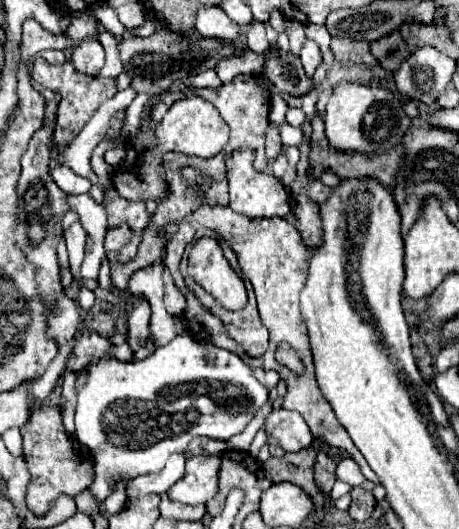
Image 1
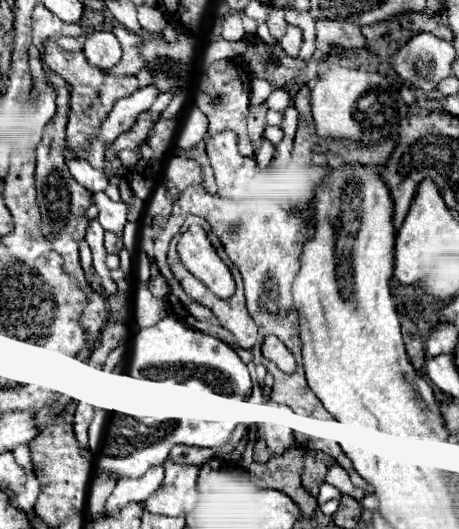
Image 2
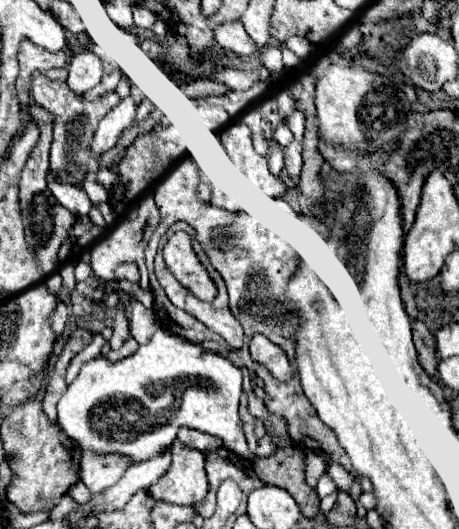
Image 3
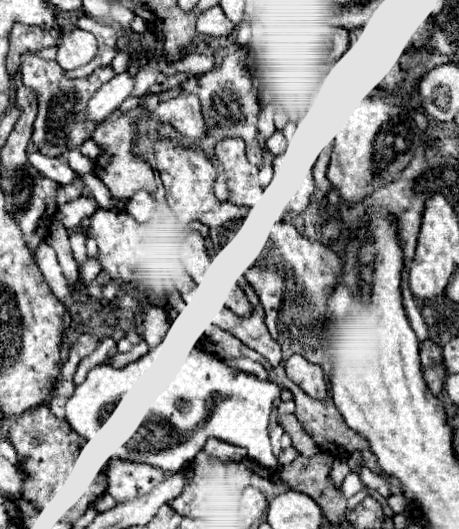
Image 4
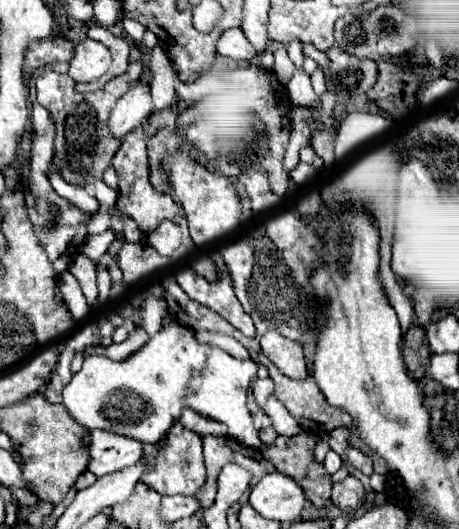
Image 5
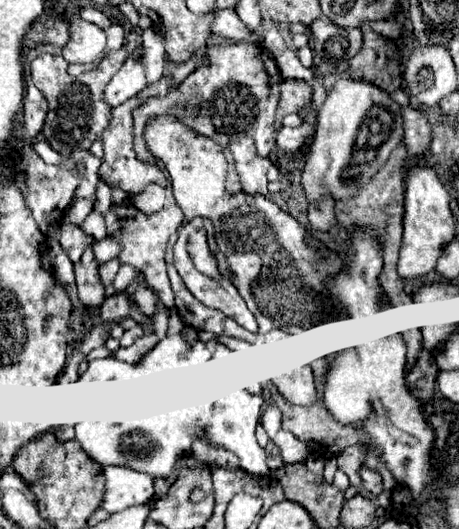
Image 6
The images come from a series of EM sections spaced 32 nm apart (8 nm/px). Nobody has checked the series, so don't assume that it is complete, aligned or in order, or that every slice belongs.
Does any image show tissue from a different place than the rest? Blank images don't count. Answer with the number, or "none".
none

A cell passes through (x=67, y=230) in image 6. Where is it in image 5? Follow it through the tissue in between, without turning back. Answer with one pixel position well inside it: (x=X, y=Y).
(x=85, y=271)

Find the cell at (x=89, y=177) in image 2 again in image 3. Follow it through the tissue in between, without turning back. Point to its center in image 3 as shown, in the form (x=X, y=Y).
(x=80, y=204)

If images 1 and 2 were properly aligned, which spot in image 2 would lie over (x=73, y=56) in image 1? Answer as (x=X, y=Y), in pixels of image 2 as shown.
(x=87, y=45)

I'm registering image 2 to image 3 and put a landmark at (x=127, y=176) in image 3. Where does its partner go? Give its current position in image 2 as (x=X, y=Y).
(x=145, y=155)

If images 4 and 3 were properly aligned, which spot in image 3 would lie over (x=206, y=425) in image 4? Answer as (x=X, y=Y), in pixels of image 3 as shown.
(x=177, y=410)

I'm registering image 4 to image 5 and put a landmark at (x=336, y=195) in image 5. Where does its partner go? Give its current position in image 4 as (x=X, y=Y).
(x=360, y=225)

